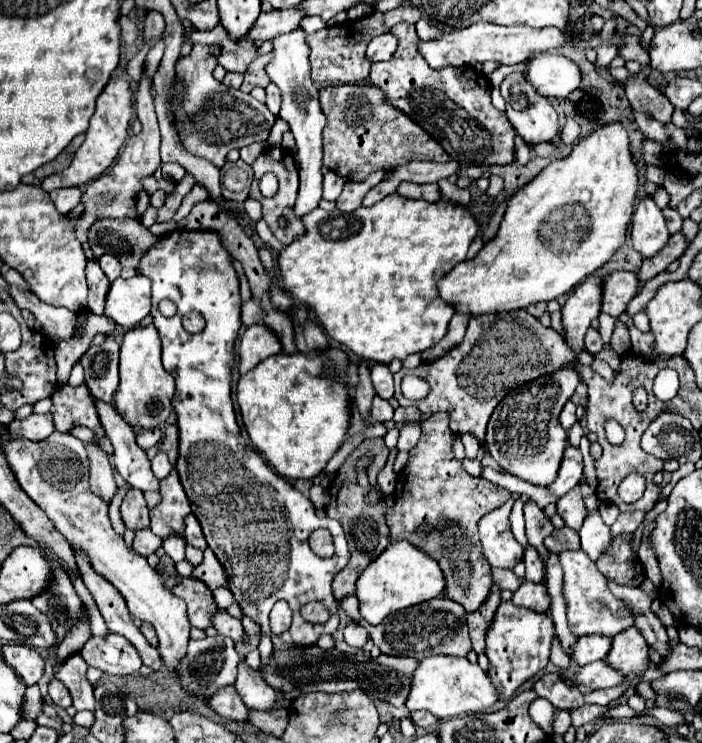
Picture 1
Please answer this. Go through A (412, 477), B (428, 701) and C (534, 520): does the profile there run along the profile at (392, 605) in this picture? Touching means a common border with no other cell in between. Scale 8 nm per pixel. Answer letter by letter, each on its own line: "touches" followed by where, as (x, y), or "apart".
A: touches (430, 557)
B: apart
C: apart

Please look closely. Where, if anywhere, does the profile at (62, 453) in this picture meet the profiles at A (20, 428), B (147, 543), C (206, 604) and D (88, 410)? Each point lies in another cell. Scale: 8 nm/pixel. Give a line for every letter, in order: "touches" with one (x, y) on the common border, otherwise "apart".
A: touches (29, 439)
B: touches (139, 554)
C: touches (185, 606)
D: touches (62, 432)

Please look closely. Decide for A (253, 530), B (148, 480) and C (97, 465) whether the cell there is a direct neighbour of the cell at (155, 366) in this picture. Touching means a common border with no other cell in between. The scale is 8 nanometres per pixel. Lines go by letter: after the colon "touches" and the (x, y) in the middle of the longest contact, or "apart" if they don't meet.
A: touches (164, 366)
B: touches (121, 416)
C: apart

